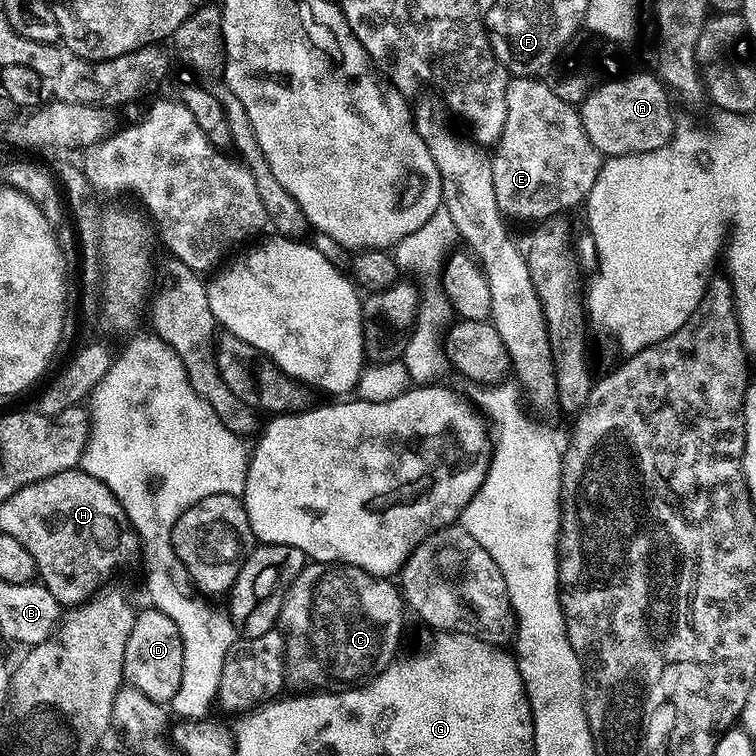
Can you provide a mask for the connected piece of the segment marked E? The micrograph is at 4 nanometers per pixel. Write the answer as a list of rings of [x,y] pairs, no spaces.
[[[512,78],[507,81],[506,122],[500,139],[494,145],[496,157],[492,156],[492,181],[494,198],[498,198],[501,216],[512,220],[539,222],[548,217],[567,213],[567,208],[576,208],[587,201],[590,190],[600,173],[602,157],[593,146],[580,121],[580,113],[568,104],[540,78]]]

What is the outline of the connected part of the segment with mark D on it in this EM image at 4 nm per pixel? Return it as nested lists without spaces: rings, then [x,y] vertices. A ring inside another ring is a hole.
[[[154,607],[145,608],[145,612],[137,611],[134,626],[126,638],[124,678],[131,687],[146,694],[146,698],[167,705],[174,698],[174,694],[178,694],[178,686],[182,686],[182,634],[169,616],[162,614]]]

